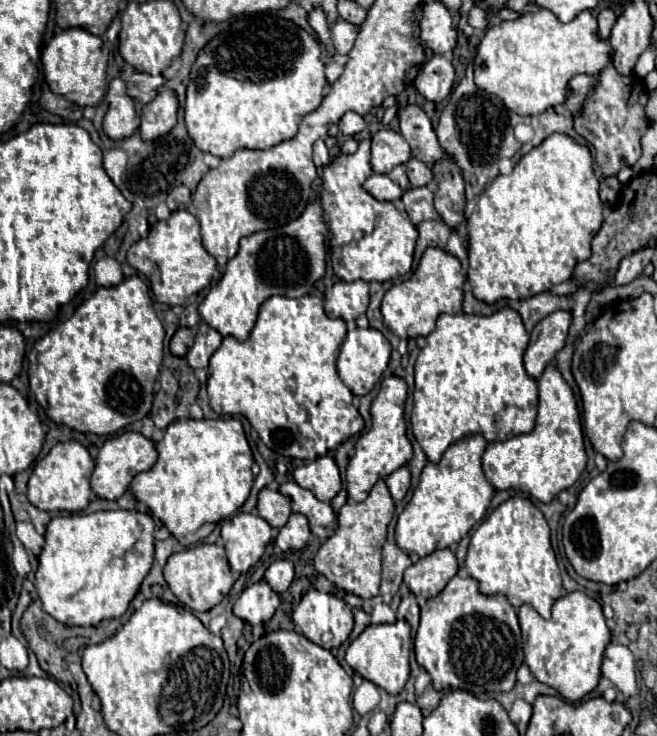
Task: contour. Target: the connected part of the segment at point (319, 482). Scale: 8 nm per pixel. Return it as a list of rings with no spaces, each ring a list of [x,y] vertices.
[[[323,456],[317,458],[311,464],[299,466],[293,474],[295,482],[301,488],[307,488],[315,494],[317,500],[329,502],[337,496],[337,492],[341,490],[341,478],[339,478],[339,468],[335,464],[333,458]]]

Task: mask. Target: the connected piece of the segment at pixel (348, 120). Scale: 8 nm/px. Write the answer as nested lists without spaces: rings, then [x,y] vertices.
[[[347,112],[347,114],[341,118],[341,122],[339,122],[339,130],[341,130],[345,136],[355,136],[355,134],[363,132],[365,126],[367,126],[365,120],[363,120],[359,114],[355,114],[355,112]]]

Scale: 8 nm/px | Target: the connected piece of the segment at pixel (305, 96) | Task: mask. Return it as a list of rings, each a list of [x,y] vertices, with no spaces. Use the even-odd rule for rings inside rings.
[[[267,12],[235,18],[235,20],[231,20],[231,26],[225,32],[217,34],[211,42],[207,42],[207,46],[199,52],[199,56],[197,56],[193,68],[191,68],[191,82],[187,86],[187,102],[185,102],[185,122],[187,122],[189,136],[193,138],[193,142],[195,142],[195,146],[199,150],[211,152],[211,154],[215,154],[219,158],[229,158],[239,148],[251,148],[251,150],[271,148],[271,146],[275,146],[275,144],[279,144],[283,140],[289,140],[289,138],[293,138],[297,134],[297,128],[299,128],[299,122],[303,120],[303,116],[313,112],[321,104],[321,98],[323,98],[323,92],[325,92],[325,84],[327,84],[327,78],[325,78],[325,64],[321,62],[319,42],[309,32],[305,32],[301,26],[297,26],[291,20],[267,14]]]

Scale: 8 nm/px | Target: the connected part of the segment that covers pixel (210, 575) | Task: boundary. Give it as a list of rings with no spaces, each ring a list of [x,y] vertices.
[[[197,544],[183,552],[171,554],[163,574],[171,592],[179,598],[179,602],[197,612],[207,612],[213,606],[217,606],[235,584],[235,578],[231,574],[231,568],[225,556],[225,548],[221,544]]]

